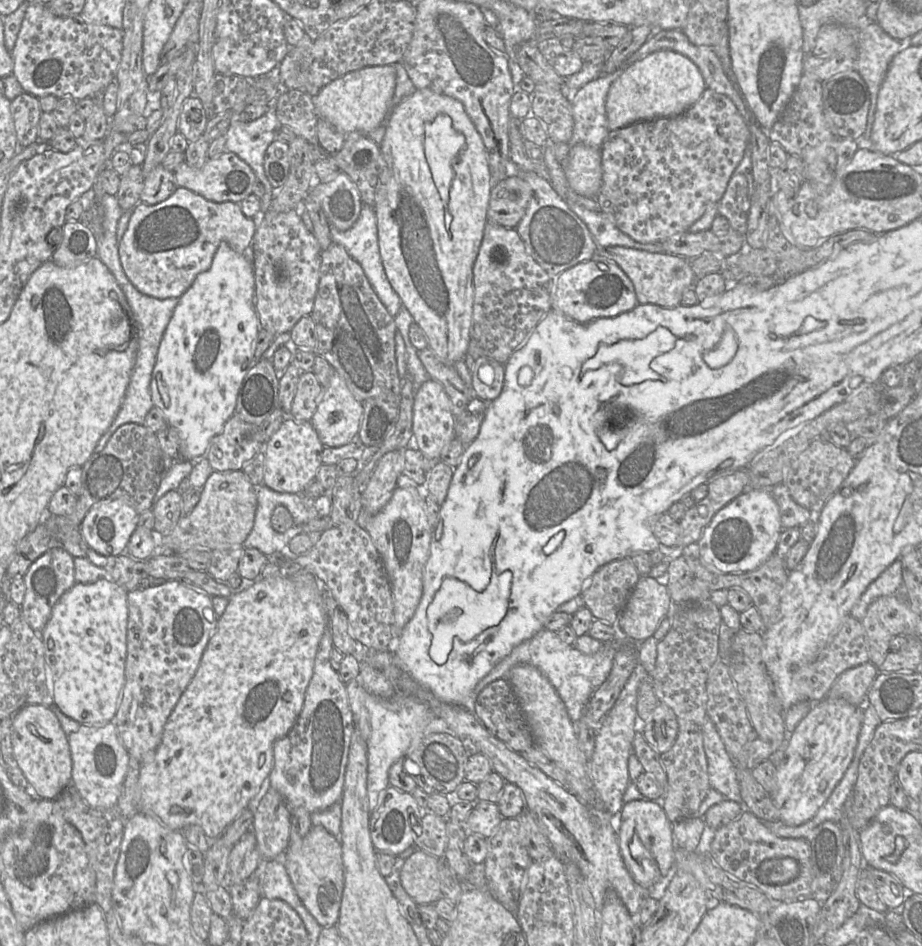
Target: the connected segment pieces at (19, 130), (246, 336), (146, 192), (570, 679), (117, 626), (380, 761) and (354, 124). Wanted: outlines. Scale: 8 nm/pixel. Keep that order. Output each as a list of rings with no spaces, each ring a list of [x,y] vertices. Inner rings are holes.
[[[24,92],[12,100],[10,110],[18,149],[38,141],[39,119],[42,112],[39,98]]]
[[[223,241],[210,268],[198,274],[179,298],[152,373],[154,407],[161,409],[168,425],[177,430],[182,460],[205,458],[212,438],[234,415],[242,382],[255,365],[254,342],[259,330],[253,264]]]
[[[159,164],[144,177],[140,201],[150,205],[157,204],[170,197],[177,188],[173,172]]]
[[[542,629],[530,639],[514,647],[508,656],[503,658],[477,683],[474,694],[479,694],[488,684],[495,680],[508,677],[509,671],[514,666],[530,664],[539,669],[547,677],[563,701],[567,713],[574,723],[582,717],[592,695],[607,679],[612,669],[618,644],[625,641],[625,637],[617,635],[617,640],[604,642],[595,654],[586,655],[573,647],[573,645],[564,643],[556,632]]]
[[[100,578],[92,583],[75,583],[54,605],[49,621],[39,634],[44,644],[45,663],[52,683],[54,704],[63,714],[81,724],[114,722],[124,686],[127,593],[124,587],[108,578]]]
[[[356,680],[346,683],[346,690],[355,726],[359,728],[367,744],[367,795],[372,813],[378,804],[379,794],[390,785],[388,772],[391,765],[398,759],[405,758],[425,736],[433,733],[451,734],[451,731],[444,720],[413,697],[394,696],[391,699],[381,699],[370,694]]]
[[[394,65],[368,66],[333,80],[321,88],[317,94],[313,95],[312,100],[320,119],[327,120],[345,134],[359,132],[368,135],[386,119],[395,86],[396,69]]]

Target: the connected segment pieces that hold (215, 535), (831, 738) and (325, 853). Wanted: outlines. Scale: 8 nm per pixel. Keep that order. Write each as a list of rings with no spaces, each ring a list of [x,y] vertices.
[[[242,470],[213,471],[192,512],[183,515],[168,534],[157,534],[158,549],[163,553],[181,555],[196,548],[213,551],[242,545],[253,528],[256,509],[256,487]]]
[[[825,697],[813,704],[792,733],[786,730],[784,747],[770,757],[777,768],[772,801],[782,822],[797,826],[815,816],[852,761],[862,720],[861,707],[841,698]]]
[[[312,826],[301,842],[289,844],[281,858],[291,883],[308,912],[323,927],[336,926],[344,889],[342,845],[322,826]]]

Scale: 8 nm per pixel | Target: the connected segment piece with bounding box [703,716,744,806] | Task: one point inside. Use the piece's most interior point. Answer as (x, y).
(722, 775)

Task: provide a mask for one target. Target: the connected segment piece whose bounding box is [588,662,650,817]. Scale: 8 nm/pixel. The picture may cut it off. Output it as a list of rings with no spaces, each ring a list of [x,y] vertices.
[[[638,662],[631,676],[622,689],[614,707],[603,720],[596,736],[594,752],[588,761],[588,773],[593,787],[603,801],[610,817],[618,816],[621,811],[623,794],[630,784],[628,758],[633,751],[635,719],[637,715],[637,693],[643,681],[650,680],[645,668]]]

